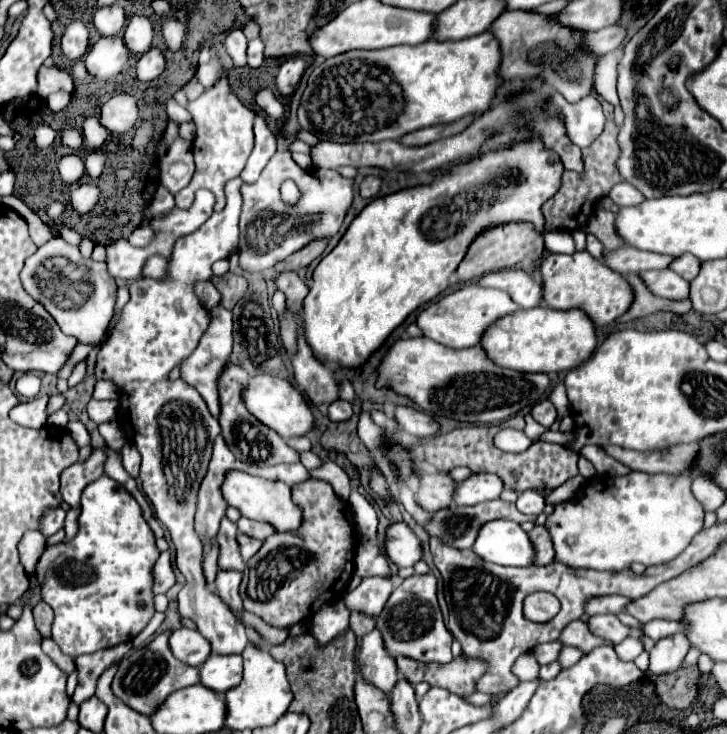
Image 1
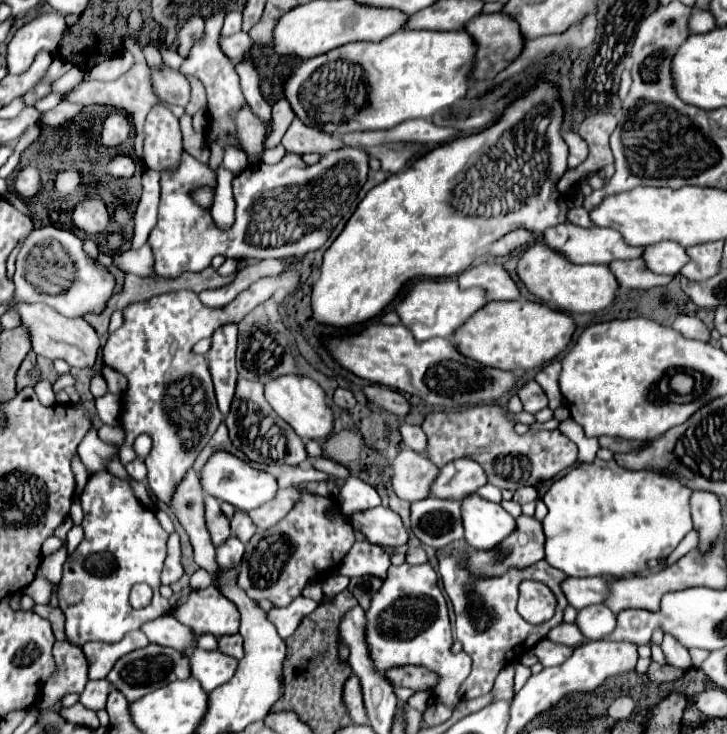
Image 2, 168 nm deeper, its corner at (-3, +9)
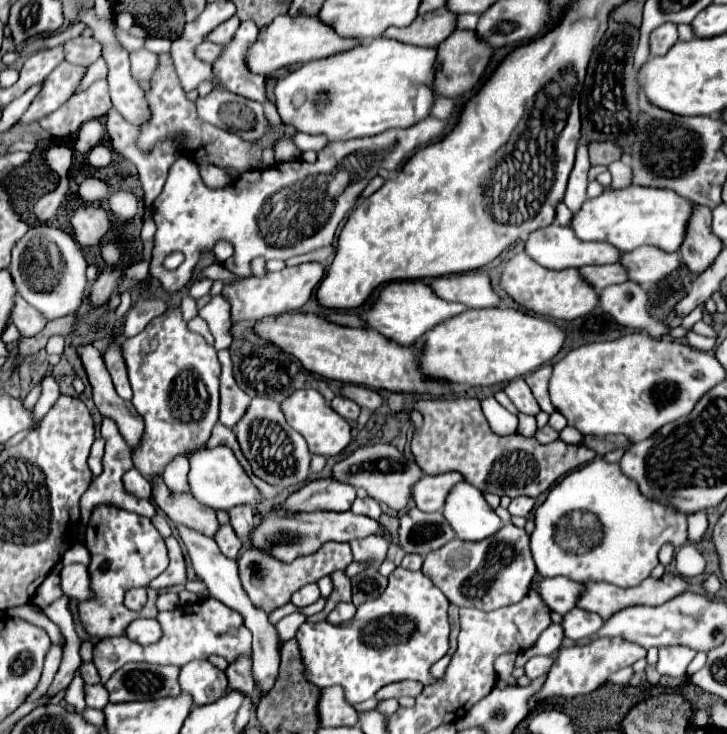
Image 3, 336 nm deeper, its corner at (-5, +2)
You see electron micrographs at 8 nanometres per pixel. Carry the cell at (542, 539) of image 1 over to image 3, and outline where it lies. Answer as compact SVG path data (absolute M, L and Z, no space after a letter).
M505 524L497 534L481 542L451 540L443 548L425 556L421 568L437 588L457 606L477 606L481 610L495 610L521 602L525 598L531 578L537 574L535 562L529 550L529 534L525 528Z

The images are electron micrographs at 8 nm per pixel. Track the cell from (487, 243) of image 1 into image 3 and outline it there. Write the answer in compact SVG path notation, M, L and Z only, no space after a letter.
M591 142L589 144L589 160L593 166L603 164L609 166L609 162L621 160L623 150L615 142Z

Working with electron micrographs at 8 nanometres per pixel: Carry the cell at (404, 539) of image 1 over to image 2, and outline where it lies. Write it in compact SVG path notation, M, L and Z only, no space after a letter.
M375 507L367 511L357 511L345 521L359 533L363 533L371 543L383 547L397 547L405 545L409 539L407 529L401 523L401 517L391 511L389 507Z

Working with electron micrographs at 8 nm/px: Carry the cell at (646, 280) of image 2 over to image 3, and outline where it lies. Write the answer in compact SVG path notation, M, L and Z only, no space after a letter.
M605 264L605 266L583 266L579 268L583 278L601 292L605 286L629 282L629 276L625 276L625 268L621 264Z

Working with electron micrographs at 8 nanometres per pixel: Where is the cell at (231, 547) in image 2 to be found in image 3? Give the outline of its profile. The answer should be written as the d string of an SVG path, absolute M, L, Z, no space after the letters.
M225 524L225 526L219 528L219 532L217 532L217 536L215 536L215 542L217 542L217 546L221 548L221 552L223 552L227 558L237 560L239 550L241 550L241 540L233 534L233 528L231 528L229 524Z

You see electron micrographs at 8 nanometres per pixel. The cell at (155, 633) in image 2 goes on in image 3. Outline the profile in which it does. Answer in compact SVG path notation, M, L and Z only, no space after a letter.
M139 618L139 620L131 622L127 628L127 638L131 638L133 642L139 642L139 644L159 642L161 636L163 636L163 630L161 630L159 622L149 620L149 618Z

